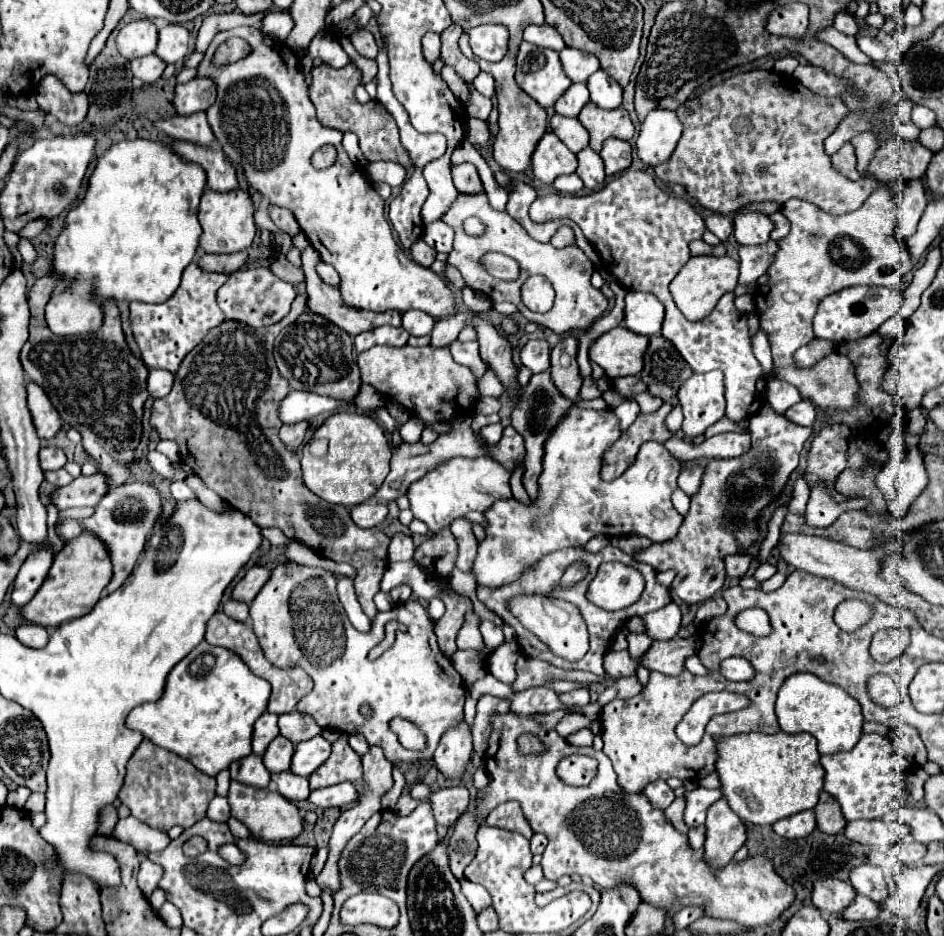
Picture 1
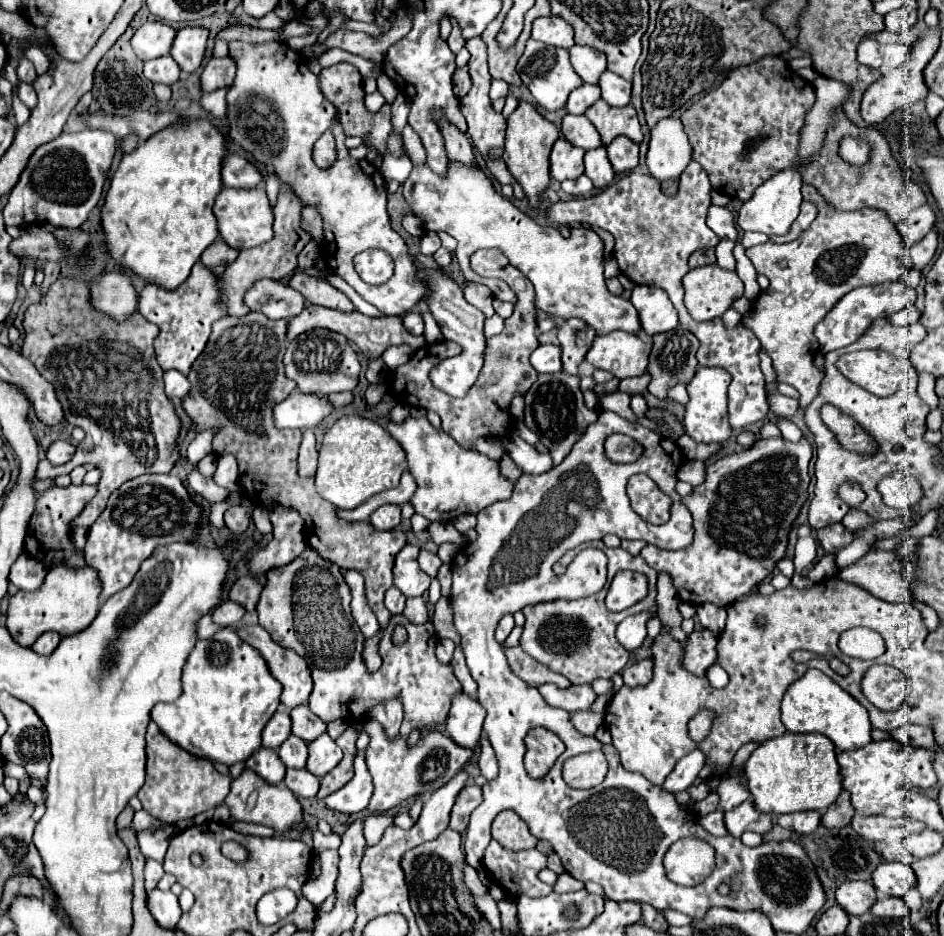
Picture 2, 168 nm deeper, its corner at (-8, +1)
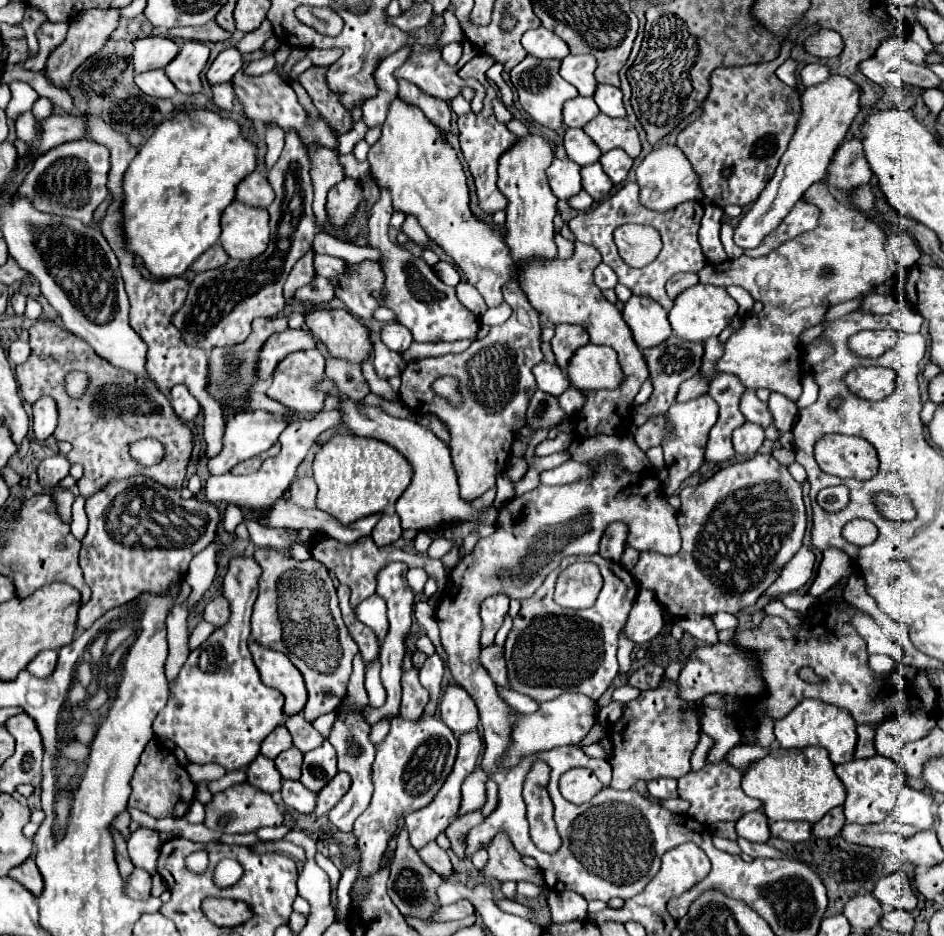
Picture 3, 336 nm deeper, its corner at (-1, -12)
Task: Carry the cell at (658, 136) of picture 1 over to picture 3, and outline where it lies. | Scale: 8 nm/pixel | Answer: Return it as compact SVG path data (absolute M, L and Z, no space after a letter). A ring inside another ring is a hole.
M661 144L653 148L635 172L637 172L637 184L641 188L641 204L647 206L649 210L665 212L675 208L681 202L703 198L699 190L699 176L695 174L687 156L673 144Z

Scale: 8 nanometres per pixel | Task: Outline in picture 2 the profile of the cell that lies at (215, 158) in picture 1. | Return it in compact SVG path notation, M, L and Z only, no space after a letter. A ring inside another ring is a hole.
M228 155L222 165L222 181L224 187L234 189L254 189L262 183L262 173L244 157Z

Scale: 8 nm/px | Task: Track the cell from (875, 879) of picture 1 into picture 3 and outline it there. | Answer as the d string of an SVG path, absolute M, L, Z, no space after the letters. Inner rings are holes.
M893 872L889 876L883 876L883 880L879 880L879 884L875 884L873 896L889 908L901 908L911 912L917 904L917 896L911 888L909 878L903 872Z

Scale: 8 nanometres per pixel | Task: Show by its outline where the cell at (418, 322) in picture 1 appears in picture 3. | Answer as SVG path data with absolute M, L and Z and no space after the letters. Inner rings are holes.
M391 322L385 324L381 330L381 340L385 342L387 348L395 350L395 352L403 352L409 348L409 344L413 342L413 336L407 328L403 328L403 324L399 322Z

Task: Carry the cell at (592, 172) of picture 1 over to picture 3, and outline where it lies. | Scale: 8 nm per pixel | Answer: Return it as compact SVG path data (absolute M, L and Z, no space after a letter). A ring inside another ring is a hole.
M595 162L595 164L589 164L589 166L583 166L581 168L581 182L583 182L583 190L593 198L593 200L603 200L609 196L613 184L611 180L607 178L607 174L603 172L601 164Z

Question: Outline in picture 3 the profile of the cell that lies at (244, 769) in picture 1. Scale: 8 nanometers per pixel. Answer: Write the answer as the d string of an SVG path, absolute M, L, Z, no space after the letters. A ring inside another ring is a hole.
M261 754L247 766L247 782L269 794L281 790L281 774L277 772L273 760Z

